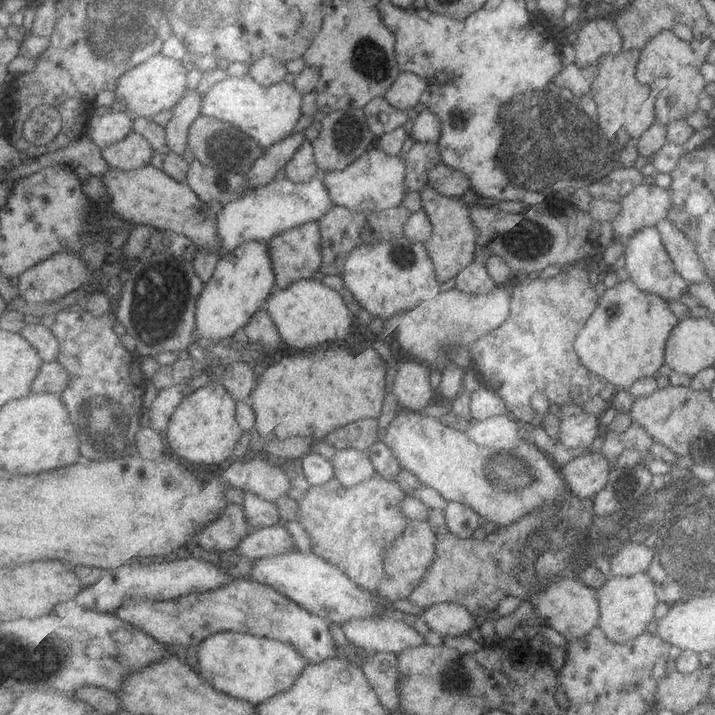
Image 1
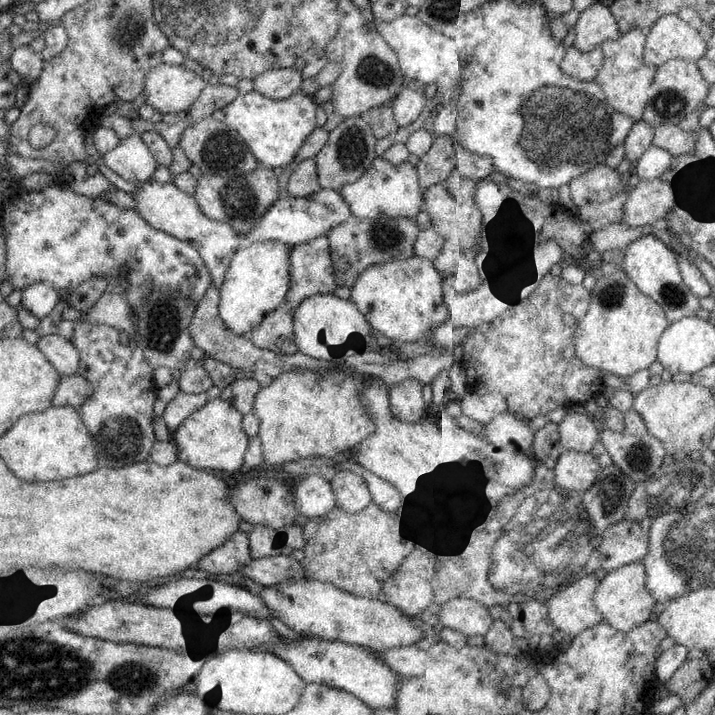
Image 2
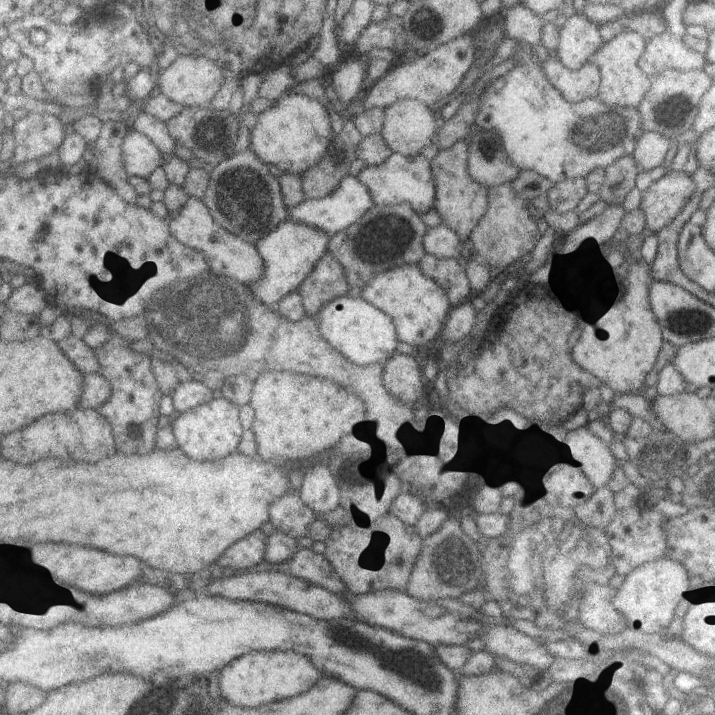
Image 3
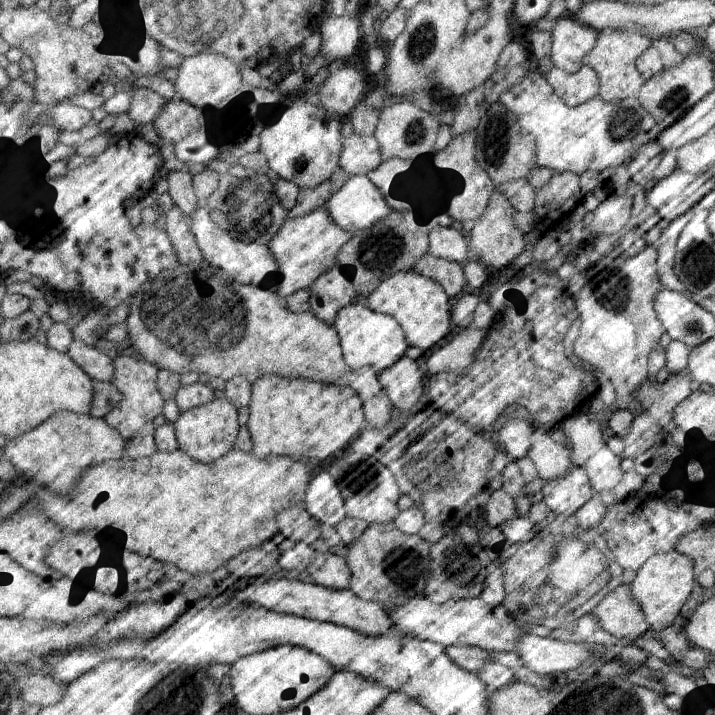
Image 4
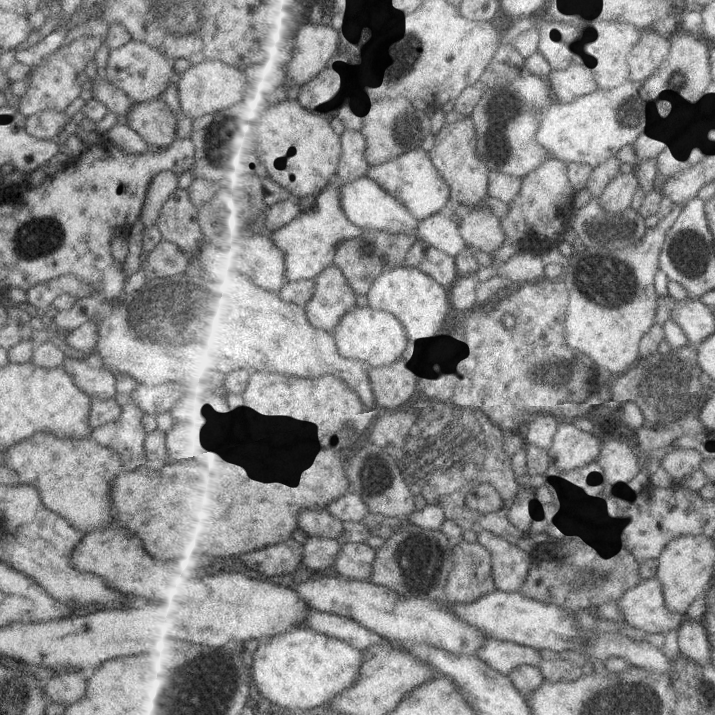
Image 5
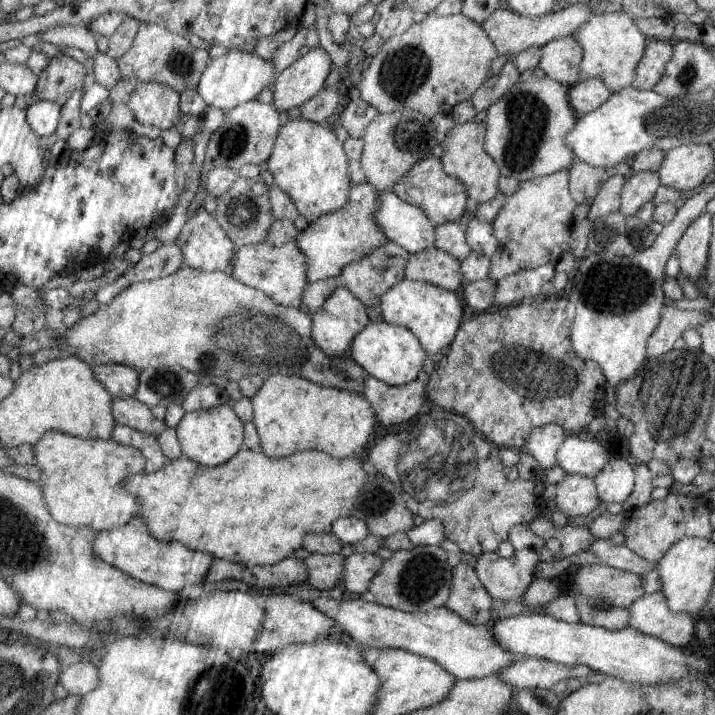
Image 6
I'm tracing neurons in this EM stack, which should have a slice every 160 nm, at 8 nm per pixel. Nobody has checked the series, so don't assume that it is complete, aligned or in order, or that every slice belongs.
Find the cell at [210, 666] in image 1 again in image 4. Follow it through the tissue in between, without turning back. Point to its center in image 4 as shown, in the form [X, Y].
[272, 681]

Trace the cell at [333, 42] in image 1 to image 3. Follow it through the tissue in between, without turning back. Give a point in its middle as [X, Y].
[346, 82]

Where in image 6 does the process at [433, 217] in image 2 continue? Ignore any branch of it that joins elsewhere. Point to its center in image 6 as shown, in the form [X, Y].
[464, 155]

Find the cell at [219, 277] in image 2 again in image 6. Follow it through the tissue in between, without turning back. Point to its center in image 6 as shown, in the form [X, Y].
[281, 271]

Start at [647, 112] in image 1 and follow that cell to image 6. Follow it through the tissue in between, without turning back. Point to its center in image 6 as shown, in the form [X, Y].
[612, 45]

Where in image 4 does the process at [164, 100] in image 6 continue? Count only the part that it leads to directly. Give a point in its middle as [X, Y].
[178, 120]

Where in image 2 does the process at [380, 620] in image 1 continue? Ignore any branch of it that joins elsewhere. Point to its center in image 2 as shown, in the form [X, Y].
[408, 662]

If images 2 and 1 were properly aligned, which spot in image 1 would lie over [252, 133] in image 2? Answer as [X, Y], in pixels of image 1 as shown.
[245, 128]

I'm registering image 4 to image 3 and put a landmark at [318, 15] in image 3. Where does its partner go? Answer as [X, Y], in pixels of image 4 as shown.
[318, 15]

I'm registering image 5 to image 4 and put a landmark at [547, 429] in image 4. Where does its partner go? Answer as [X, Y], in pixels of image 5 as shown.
[558, 420]

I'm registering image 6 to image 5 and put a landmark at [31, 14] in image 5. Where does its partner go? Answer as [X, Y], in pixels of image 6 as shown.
[42, 5]

